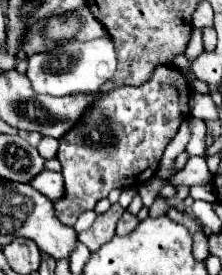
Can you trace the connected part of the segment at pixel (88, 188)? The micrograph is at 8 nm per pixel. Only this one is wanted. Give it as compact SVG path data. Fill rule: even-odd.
M160 65L146 85L116 87L100 95L82 121L60 139L58 161L62 163L66 195L54 207L64 225L74 225L82 211L94 209L114 187L132 187L154 175L166 145L190 113L180 79L178 69Z

